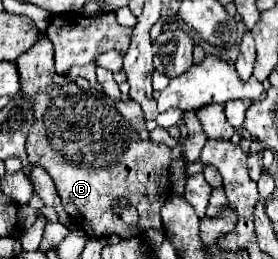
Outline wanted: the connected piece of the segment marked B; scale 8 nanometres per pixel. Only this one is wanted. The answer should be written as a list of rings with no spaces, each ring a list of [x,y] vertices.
[[[48,38],[38,40],[28,52],[24,52],[18,60],[18,74],[20,74],[20,92],[24,98],[32,100],[32,114],[36,116],[32,124],[32,132],[26,140],[28,160],[32,164],[42,166],[54,180],[60,200],[70,214],[70,220],[84,230],[90,238],[102,238],[110,234],[118,234],[120,238],[138,236],[138,228],[126,226],[120,216],[112,212],[112,202],[118,198],[126,198],[140,214],[142,228],[160,228],[160,208],[168,200],[172,192],[170,184],[170,148],[164,144],[154,144],[148,138],[146,120],[142,116],[140,104],[134,100],[110,100],[104,92],[98,90],[82,90],[74,82],[62,78],[54,70],[54,48]]]

